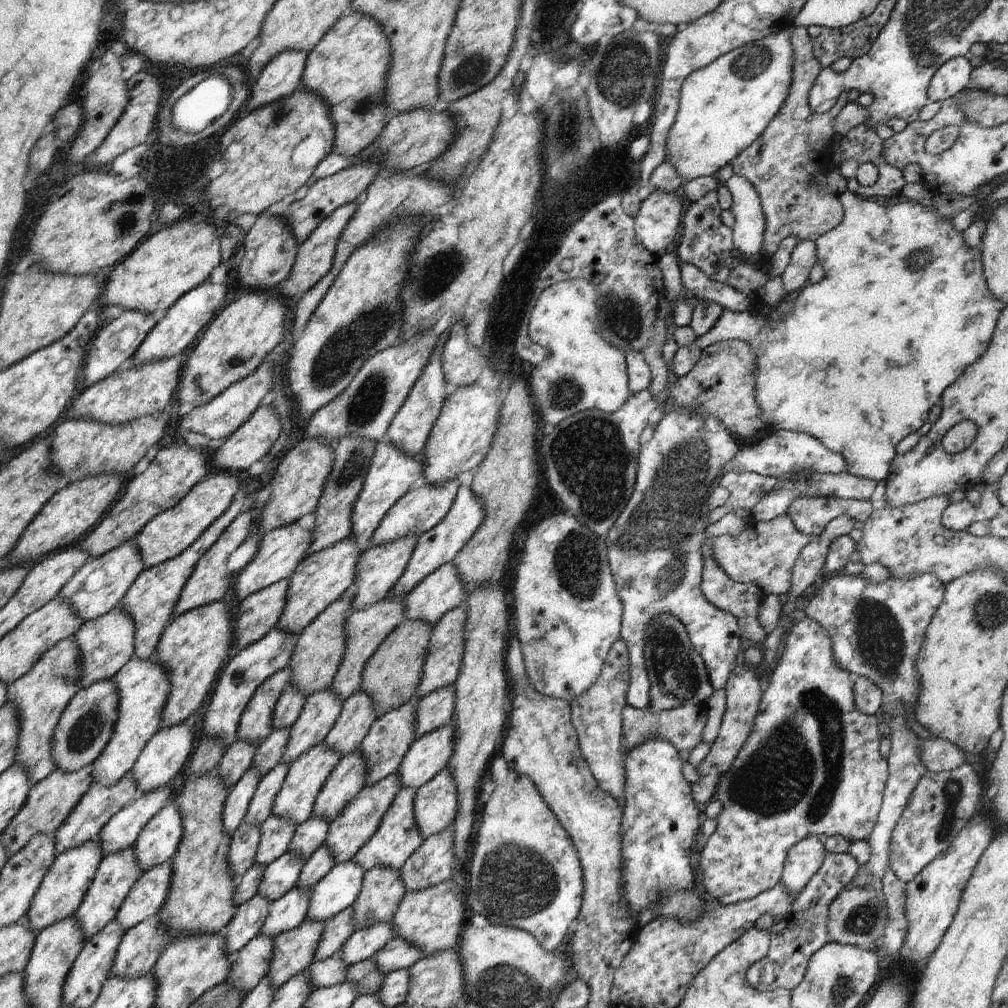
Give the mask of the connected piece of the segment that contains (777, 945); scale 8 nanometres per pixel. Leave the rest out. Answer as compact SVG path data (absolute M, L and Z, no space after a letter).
M827 853L820 870L795 898L790 912L783 919L777 919L769 930L771 941L766 958L754 962L748 968L746 980L752 988L759 991L772 991L777 988L791 991L802 982L812 954L830 942L826 928L829 906L838 894L852 884L858 870L860 866L851 854Z

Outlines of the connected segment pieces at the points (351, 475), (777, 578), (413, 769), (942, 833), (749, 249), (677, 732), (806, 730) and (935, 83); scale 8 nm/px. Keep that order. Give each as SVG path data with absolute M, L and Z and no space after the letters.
M346 436L338 441L334 449L332 472L327 478L325 492L320 496L316 512L314 512L314 529L310 530L312 542L310 542L310 548L306 550L304 558L308 558L309 554L316 554L325 548L330 548L349 537L352 532L352 508L363 488L376 444L377 442L374 440L360 438L360 436Z
M787 513L778 515L769 521L756 522L749 517L746 528L738 536L718 535L713 537L712 550L714 560L724 569L732 580L754 582L768 594L786 594L791 592L792 569L802 549L810 542L811 536L802 534L794 526Z
M450 725L436 728L415 740L397 768L401 788L416 790L430 782L447 769L453 750L454 728Z
M967 762L948 771L927 770L912 790L902 816L892 830L889 866L894 874L908 883L939 854L944 853L968 820L977 814L976 806L983 791L978 774Z
M732 175L725 185L733 196L731 211L735 218L732 228L734 246L744 256L752 256L762 248L766 228L760 196L746 178L738 175Z
M686 704L675 709L663 710L652 713L649 708L646 710L637 709L626 705L621 712L622 718L622 746L625 753L630 752L632 748L640 746L646 740L659 740L670 742L676 750L692 750L698 744L702 743L702 732L706 726L706 705Z
M806 617L792 626L787 634L784 651L780 654L776 667L773 668L770 684L763 691L752 732L748 735L730 770L726 774L722 774L719 780L714 798L714 803L720 801L722 805L721 813L717 816L718 825L716 831L707 838L706 845L700 852L700 864L698 866L702 870L702 884L720 904L730 905L750 900L780 883L788 851L791 846L798 844L807 836L825 839L829 836L840 835L852 842L867 839L876 824L877 815L881 811L883 803L883 792L889 772L887 759L882 758L879 749L881 736L878 732L878 722L880 715L862 714L860 710L856 710L853 688L854 676L846 670L842 670L836 664L830 636L821 624Z
M964 56L948 60L932 77L928 98L933 102L956 97L970 86L972 70L970 60Z

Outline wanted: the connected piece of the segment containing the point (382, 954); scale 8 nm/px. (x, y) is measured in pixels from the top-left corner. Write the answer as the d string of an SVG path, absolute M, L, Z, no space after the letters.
M394 937L371 957L380 968L380 972L388 974L392 971L410 968L412 964L424 957L424 952L406 940Z

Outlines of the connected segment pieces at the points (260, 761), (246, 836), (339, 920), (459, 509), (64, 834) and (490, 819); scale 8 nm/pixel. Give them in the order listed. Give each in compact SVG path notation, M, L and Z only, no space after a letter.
M290 728L273 730L266 737L266 740L258 746L249 768L252 768L252 766L258 768L261 777L268 774L268 771L272 770L282 760L288 738L290 738Z
M243 822L240 828L233 832L226 854L226 862L230 864L232 876L242 878L254 864L260 844L260 828L261 826Z
M348 907L334 918L325 921L324 932L322 932L316 952L314 952L314 961L334 956L344 946L344 942L348 942L348 938L355 931L352 924L352 914L352 908Z
M475 470L470 472L463 472L459 476L460 486L457 490L456 498L452 503L452 508L446 514L446 518L438 526L434 526L432 530L422 534L417 538L416 546L414 547L412 556L406 565L404 574L400 576L398 582L392 586L392 590L388 592L386 598L404 598L410 594L426 576L432 574L434 570L438 570L440 566L451 563L456 554L468 544L472 535L480 528L486 512L484 512L484 504L482 500L472 492L471 484L473 482L473 475Z
M132 771L128 772L118 784L114 786L104 786L102 782L91 783L86 794L82 796L80 802L74 806L72 812L66 816L62 826L56 830L52 836L54 846L56 846L56 856L60 856L66 850L79 846L96 838L99 832L106 826L106 823L126 805L134 802L139 794L136 790L136 782L132 778Z
M509 769L504 780L494 780L494 783L495 790L482 810L470 866L465 870L464 903L474 912L488 918L492 925L530 932L540 948L544 948L546 952L554 952L564 940L568 928L578 918L582 904L584 886L578 853L568 833L528 776Z

